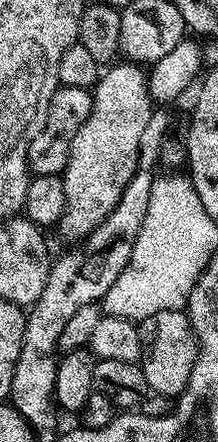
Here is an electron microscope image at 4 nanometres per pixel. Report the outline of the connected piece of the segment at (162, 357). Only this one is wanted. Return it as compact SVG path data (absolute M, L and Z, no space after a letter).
M168 310L155 312L155 316L147 316L139 323L141 332L140 367L143 376L147 376L150 391L176 399L187 388L187 380L191 380L191 372L197 363L199 343L189 315L185 310Z

